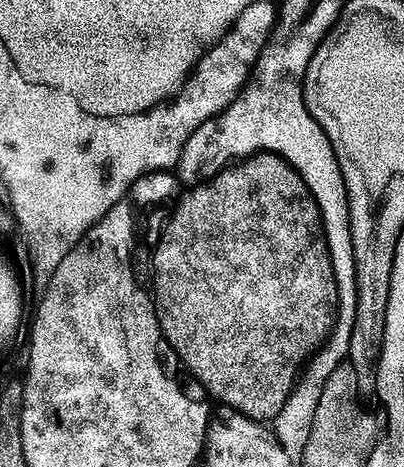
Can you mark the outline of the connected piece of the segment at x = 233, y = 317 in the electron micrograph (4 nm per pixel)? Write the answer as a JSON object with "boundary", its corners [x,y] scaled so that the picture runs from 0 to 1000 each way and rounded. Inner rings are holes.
{"boundary":[[[663,325],[621,330],[559,355],[532,379],[460,405],[436,426],[433,439],[438,443],[431,445],[428,460],[411,471],[408,486],[389,510],[389,529],[379,535],[374,636],[399,722],[413,741],[418,732],[421,745],[438,756],[441,771],[478,799],[480,814],[520,844],[520,854],[540,852],[535,859],[545,867],[569,869],[616,895],[663,906],[681,891],[691,891],[691,882],[700,882],[700,865],[710,865],[725,829],[740,816],[740,794],[812,734],[824,700],[834,694],[834,593],[824,580],[824,548],[814,540],[804,482],[795,478],[795,448],[733,360],[708,338]]]}

